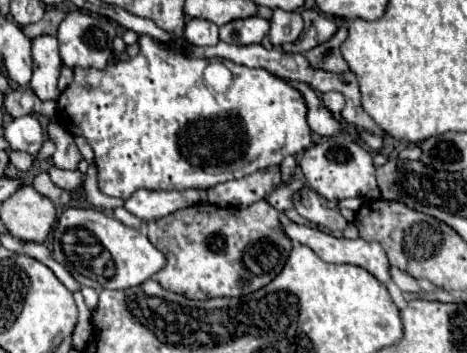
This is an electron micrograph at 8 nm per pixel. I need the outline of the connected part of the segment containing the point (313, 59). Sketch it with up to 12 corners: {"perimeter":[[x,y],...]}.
{"perimeter":[[346,23],[330,41],[310,49],[312,67],[342,73],[348,69],[340,45],[348,35]]}

